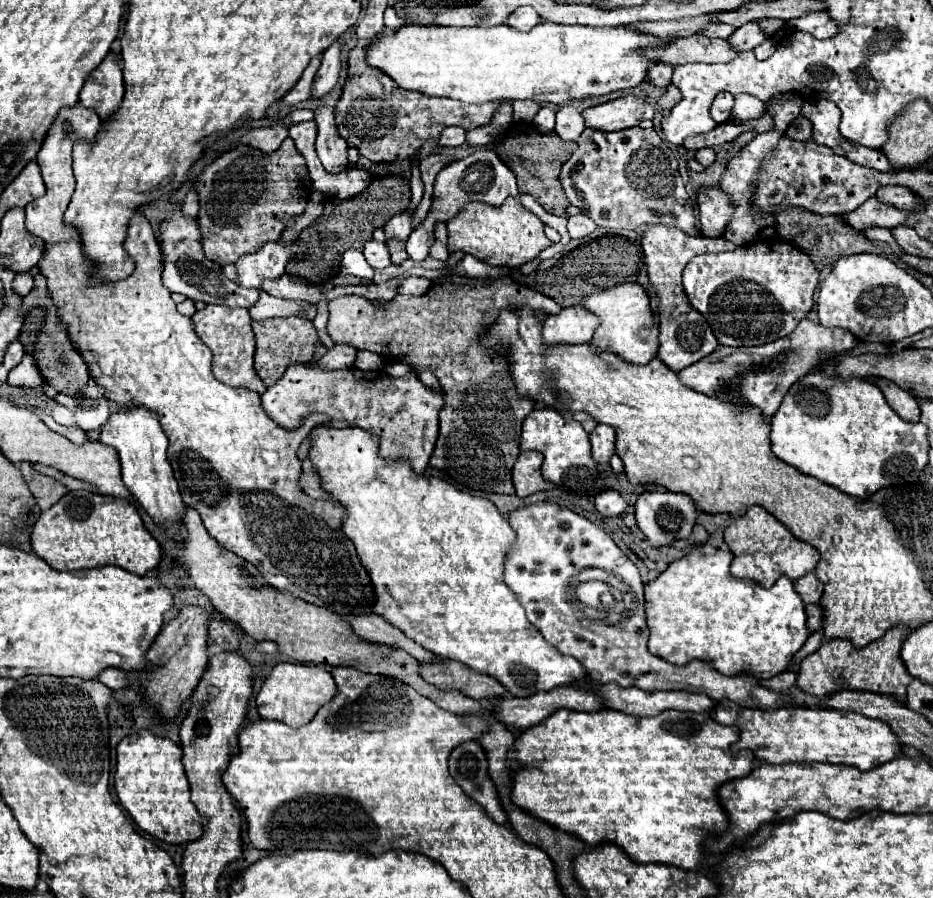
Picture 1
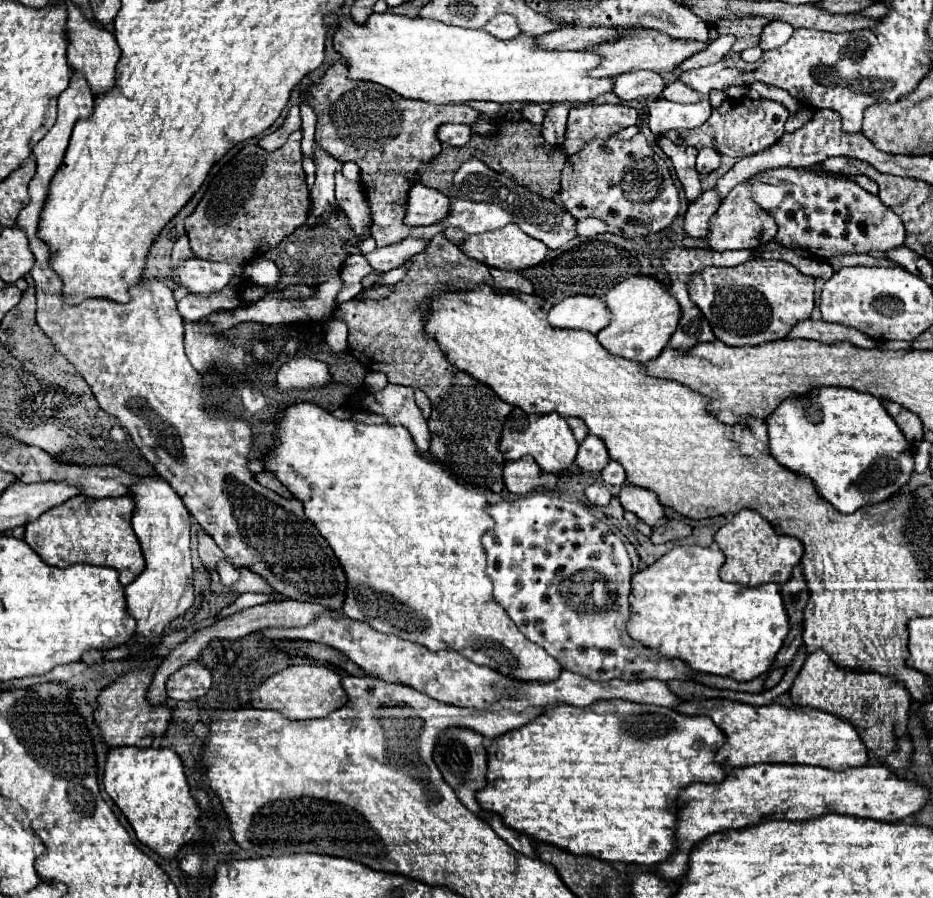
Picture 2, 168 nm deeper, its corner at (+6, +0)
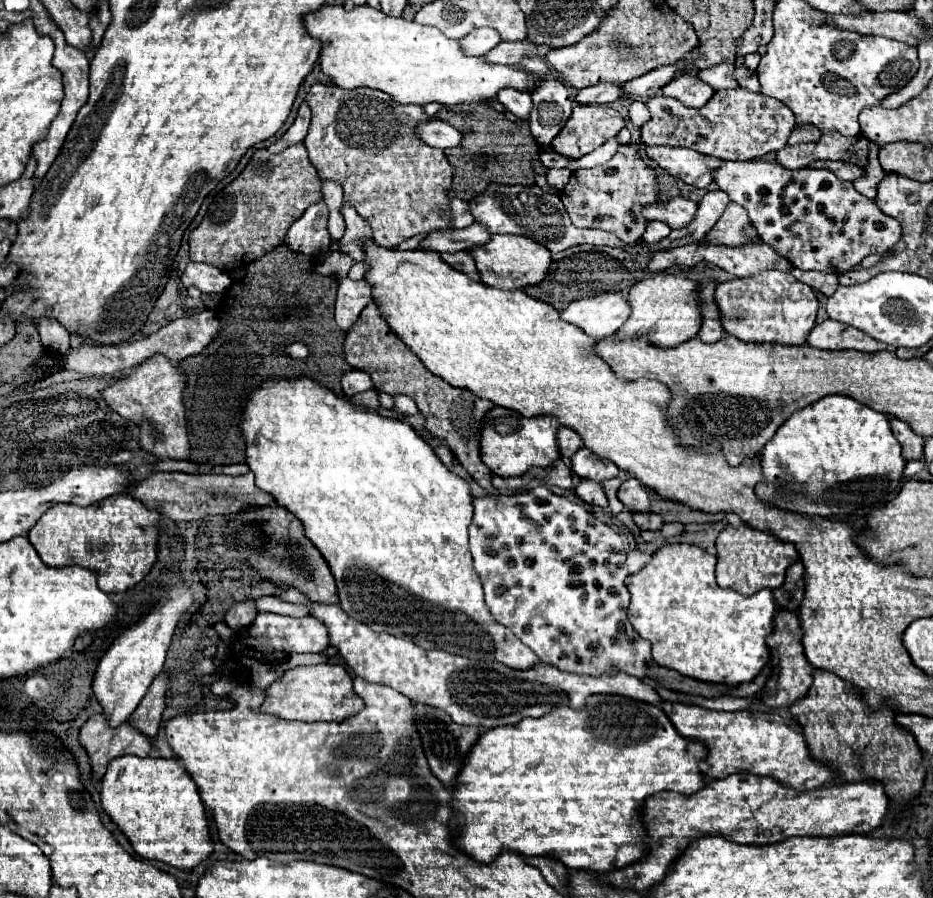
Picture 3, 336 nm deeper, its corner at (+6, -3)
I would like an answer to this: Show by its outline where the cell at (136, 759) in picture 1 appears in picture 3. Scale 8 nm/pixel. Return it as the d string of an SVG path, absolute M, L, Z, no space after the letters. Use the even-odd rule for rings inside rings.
M114 758L102 778L102 808L142 858L190 870L212 852L208 820L198 788L174 758Z

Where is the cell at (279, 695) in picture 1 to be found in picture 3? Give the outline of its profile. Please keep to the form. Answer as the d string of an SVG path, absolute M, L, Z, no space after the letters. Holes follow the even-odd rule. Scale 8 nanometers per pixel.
M318 664L318 666L300 666L282 674L268 690L262 712L280 716L284 720L302 720L302 722L342 722L364 708L362 698L358 698L352 690L352 678L342 666L334 664Z

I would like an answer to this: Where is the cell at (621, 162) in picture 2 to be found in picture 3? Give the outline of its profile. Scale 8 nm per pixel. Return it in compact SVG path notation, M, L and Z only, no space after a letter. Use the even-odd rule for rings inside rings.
M626 144L620 146L606 164L572 172L566 188L560 192L560 200L574 226L602 228L624 242L638 242L648 226L648 220L642 216L642 208L660 200L656 188L658 180L654 170L646 166L634 144Z

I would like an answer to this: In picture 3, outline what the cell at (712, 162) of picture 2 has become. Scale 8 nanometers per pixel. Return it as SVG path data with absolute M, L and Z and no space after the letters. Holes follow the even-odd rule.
M750 160L750 162L726 162L714 170L714 182L722 188L732 202L744 206L748 216L758 230L762 242L772 246L780 256L784 256L792 266L800 270L818 270L818 272L846 272L858 266L868 254L888 252L902 236L902 228L898 220L880 212L874 200L856 192L852 182L840 180L830 170L814 170L814 168L798 168L788 170L776 162Z

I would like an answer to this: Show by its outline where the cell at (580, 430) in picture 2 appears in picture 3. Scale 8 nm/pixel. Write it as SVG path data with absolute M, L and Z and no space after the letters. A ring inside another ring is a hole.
M560 426L560 430L558 430L558 446L560 446L562 456L572 458L578 452L578 448L582 448L582 438L578 436L576 430Z

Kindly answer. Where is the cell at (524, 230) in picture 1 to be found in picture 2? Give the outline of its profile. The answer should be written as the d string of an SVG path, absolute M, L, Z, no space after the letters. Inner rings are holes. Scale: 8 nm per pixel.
M506 225L500 231L490 231L490 233L482 233L482 235L468 235L462 233L460 229L448 227L444 231L446 239L450 239L450 243L454 243L466 257L476 259L478 263L502 269L502 271L524 271L530 267L536 267L544 261L544 257L548 255L548 247L544 243L540 243L538 239L528 237L526 233L522 233L516 225Z

